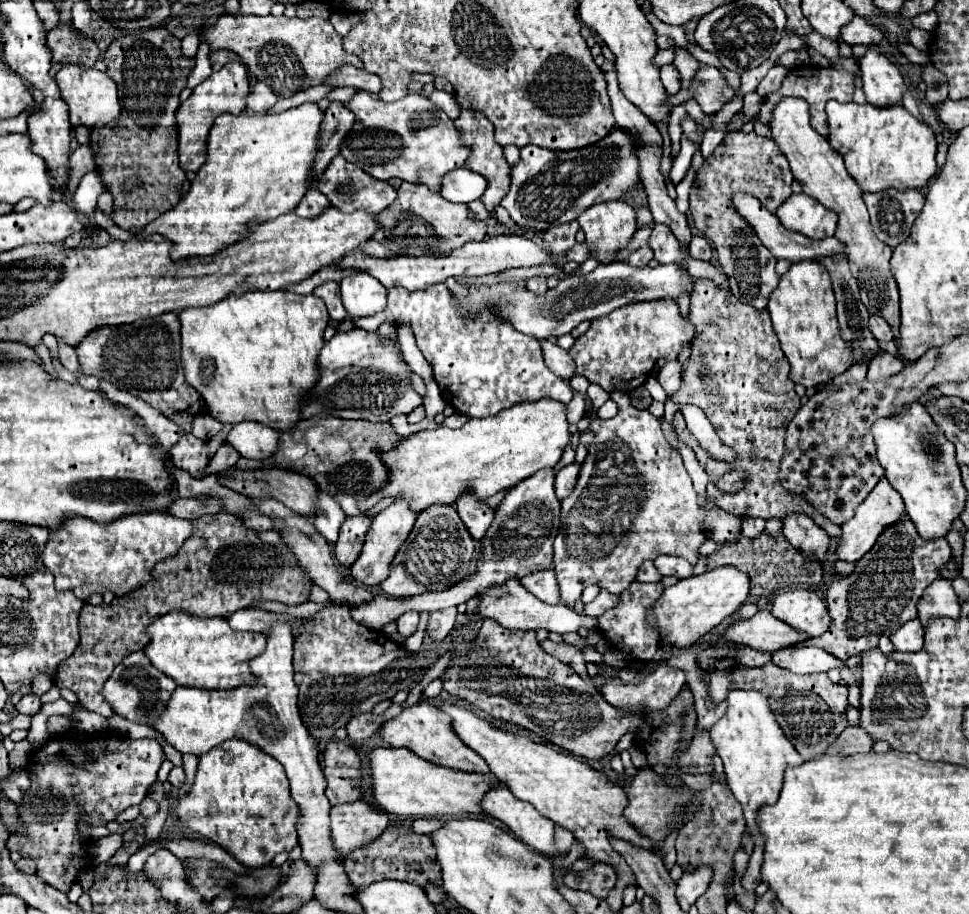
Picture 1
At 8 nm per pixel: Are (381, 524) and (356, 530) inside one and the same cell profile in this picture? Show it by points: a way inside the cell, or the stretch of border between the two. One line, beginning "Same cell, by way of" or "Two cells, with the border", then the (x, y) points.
Two cells, with the border (349, 568), (362, 552), (366, 533), (372, 524), (372, 518)

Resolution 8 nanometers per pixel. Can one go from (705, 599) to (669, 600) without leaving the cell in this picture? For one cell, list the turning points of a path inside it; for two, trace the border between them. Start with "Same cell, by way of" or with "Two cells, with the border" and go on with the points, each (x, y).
Same cell, by way of (693, 596)

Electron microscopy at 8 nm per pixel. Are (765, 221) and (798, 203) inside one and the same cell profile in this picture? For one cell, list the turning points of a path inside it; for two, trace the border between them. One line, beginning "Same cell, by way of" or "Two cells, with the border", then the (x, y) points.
Two cells, with the border (776, 214), (784, 227), (787, 227), (790, 231), (802, 233), (802, 235), (810, 239), (822, 240), (826, 237), (834, 236)

